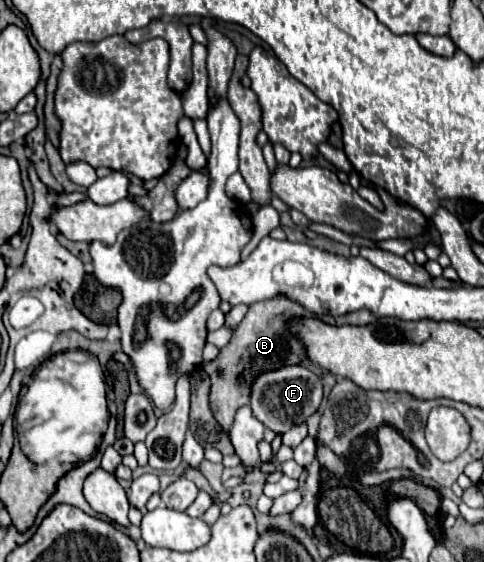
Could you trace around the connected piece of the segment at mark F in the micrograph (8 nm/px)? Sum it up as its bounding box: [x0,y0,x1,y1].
[250,366,322,434]

